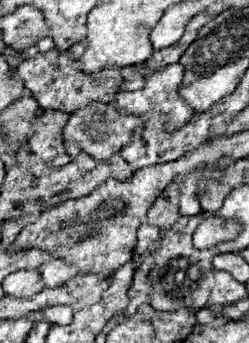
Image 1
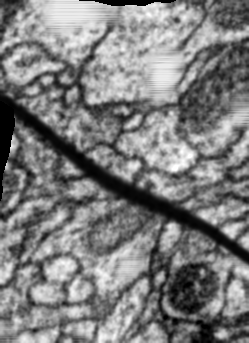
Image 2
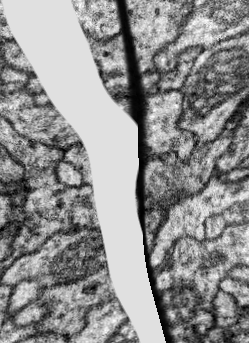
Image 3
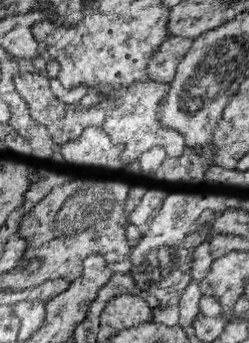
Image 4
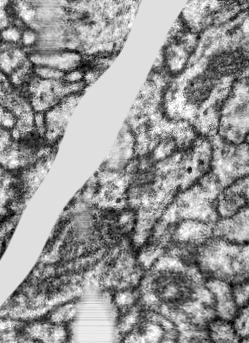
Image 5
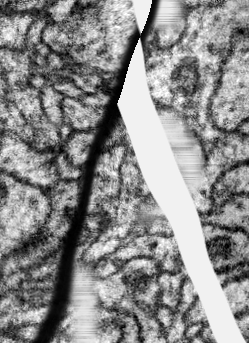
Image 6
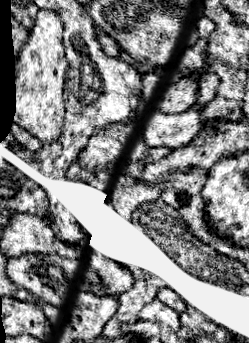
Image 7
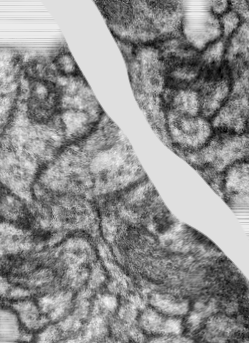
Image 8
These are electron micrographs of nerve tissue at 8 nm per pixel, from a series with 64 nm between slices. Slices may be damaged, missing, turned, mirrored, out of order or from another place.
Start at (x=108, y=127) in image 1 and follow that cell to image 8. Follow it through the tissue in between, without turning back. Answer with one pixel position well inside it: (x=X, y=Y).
(x=191, y=134)

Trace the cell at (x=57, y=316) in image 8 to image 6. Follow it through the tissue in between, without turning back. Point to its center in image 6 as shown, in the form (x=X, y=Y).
(x=172, y=282)

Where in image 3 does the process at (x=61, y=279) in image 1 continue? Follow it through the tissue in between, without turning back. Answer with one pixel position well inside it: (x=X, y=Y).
(x=36, y=311)

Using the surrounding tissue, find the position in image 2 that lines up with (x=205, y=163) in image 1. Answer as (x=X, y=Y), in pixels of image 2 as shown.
(x=217, y=203)

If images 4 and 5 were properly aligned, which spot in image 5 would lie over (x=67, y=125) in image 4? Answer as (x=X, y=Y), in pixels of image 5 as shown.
(x=51, y=94)

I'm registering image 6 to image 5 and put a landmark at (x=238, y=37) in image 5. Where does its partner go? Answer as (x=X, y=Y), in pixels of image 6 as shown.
(x=230, y=23)

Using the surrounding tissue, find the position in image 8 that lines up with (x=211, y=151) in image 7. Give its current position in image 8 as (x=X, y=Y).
(x=222, y=156)

